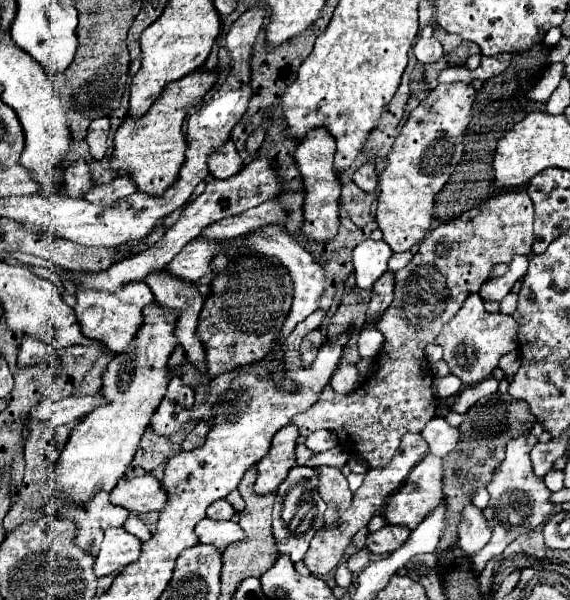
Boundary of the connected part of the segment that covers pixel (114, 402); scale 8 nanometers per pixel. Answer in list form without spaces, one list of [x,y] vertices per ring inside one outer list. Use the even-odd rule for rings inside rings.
[[[155,302],[143,312],[143,326],[139,334],[131,340],[131,346],[123,354],[115,354],[113,360],[103,370],[103,386],[99,394],[105,398],[105,404],[87,414],[73,430],[61,452],[59,462],[55,464],[57,472],[57,500],[87,502],[99,490],[111,492],[115,484],[125,476],[127,466],[131,464],[139,440],[149,426],[151,414],[155,414],[165,390],[171,380],[171,370],[167,370],[167,358],[171,350],[179,346],[175,338],[175,324],[179,312],[167,310]]]

